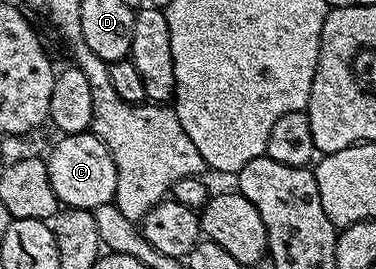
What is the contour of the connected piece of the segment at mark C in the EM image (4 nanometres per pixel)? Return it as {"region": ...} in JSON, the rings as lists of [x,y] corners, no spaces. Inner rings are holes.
{"region":[[[92,132],[79,134],[66,134],[58,137],[57,143],[52,143],[47,154],[47,165],[49,167],[49,179],[51,188],[55,188],[55,196],[62,207],[71,210],[91,210],[99,208],[99,204],[107,204],[114,201],[116,196],[116,166],[108,151],[107,144]]]}

